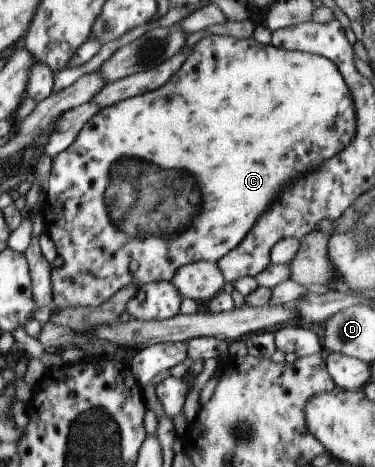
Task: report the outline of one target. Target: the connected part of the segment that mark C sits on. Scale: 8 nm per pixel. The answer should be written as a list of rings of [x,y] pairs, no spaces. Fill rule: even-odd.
[[[206,34],[186,54],[182,68],[174,74],[171,80],[156,90],[127,98],[122,102],[100,109],[100,112],[96,112],[90,120],[84,123],[74,142],[52,161],[48,191],[42,213],[46,221],[45,232],[54,242],[58,258],[63,260],[63,265],[60,268],[51,270],[52,305],[63,309],[77,306],[96,308],[115,298],[119,290],[130,286],[130,284],[139,287],[153,282],[170,282],[175,272],[185,264],[198,261],[217,263],[220,258],[244,240],[246,234],[256,224],[256,220],[278,200],[280,192],[284,192],[288,186],[292,186],[304,174],[314,172],[328,158],[342,152],[354,138],[354,132],[356,132],[356,110],[354,110],[354,100],[350,94],[350,88],[346,86],[344,77],[340,74],[336,64],[330,62],[325,56],[304,51],[282,50],[272,44],[258,43],[253,36],[247,39],[235,39],[231,35]],[[162,168],[190,170],[192,174],[198,174],[198,178],[204,182],[202,194],[200,194],[200,188],[198,188],[196,178],[192,174],[178,172],[178,170],[162,170]],[[150,204],[158,206],[158,210],[160,210],[160,214],[164,214],[164,218],[158,218],[158,216],[154,218]]]

